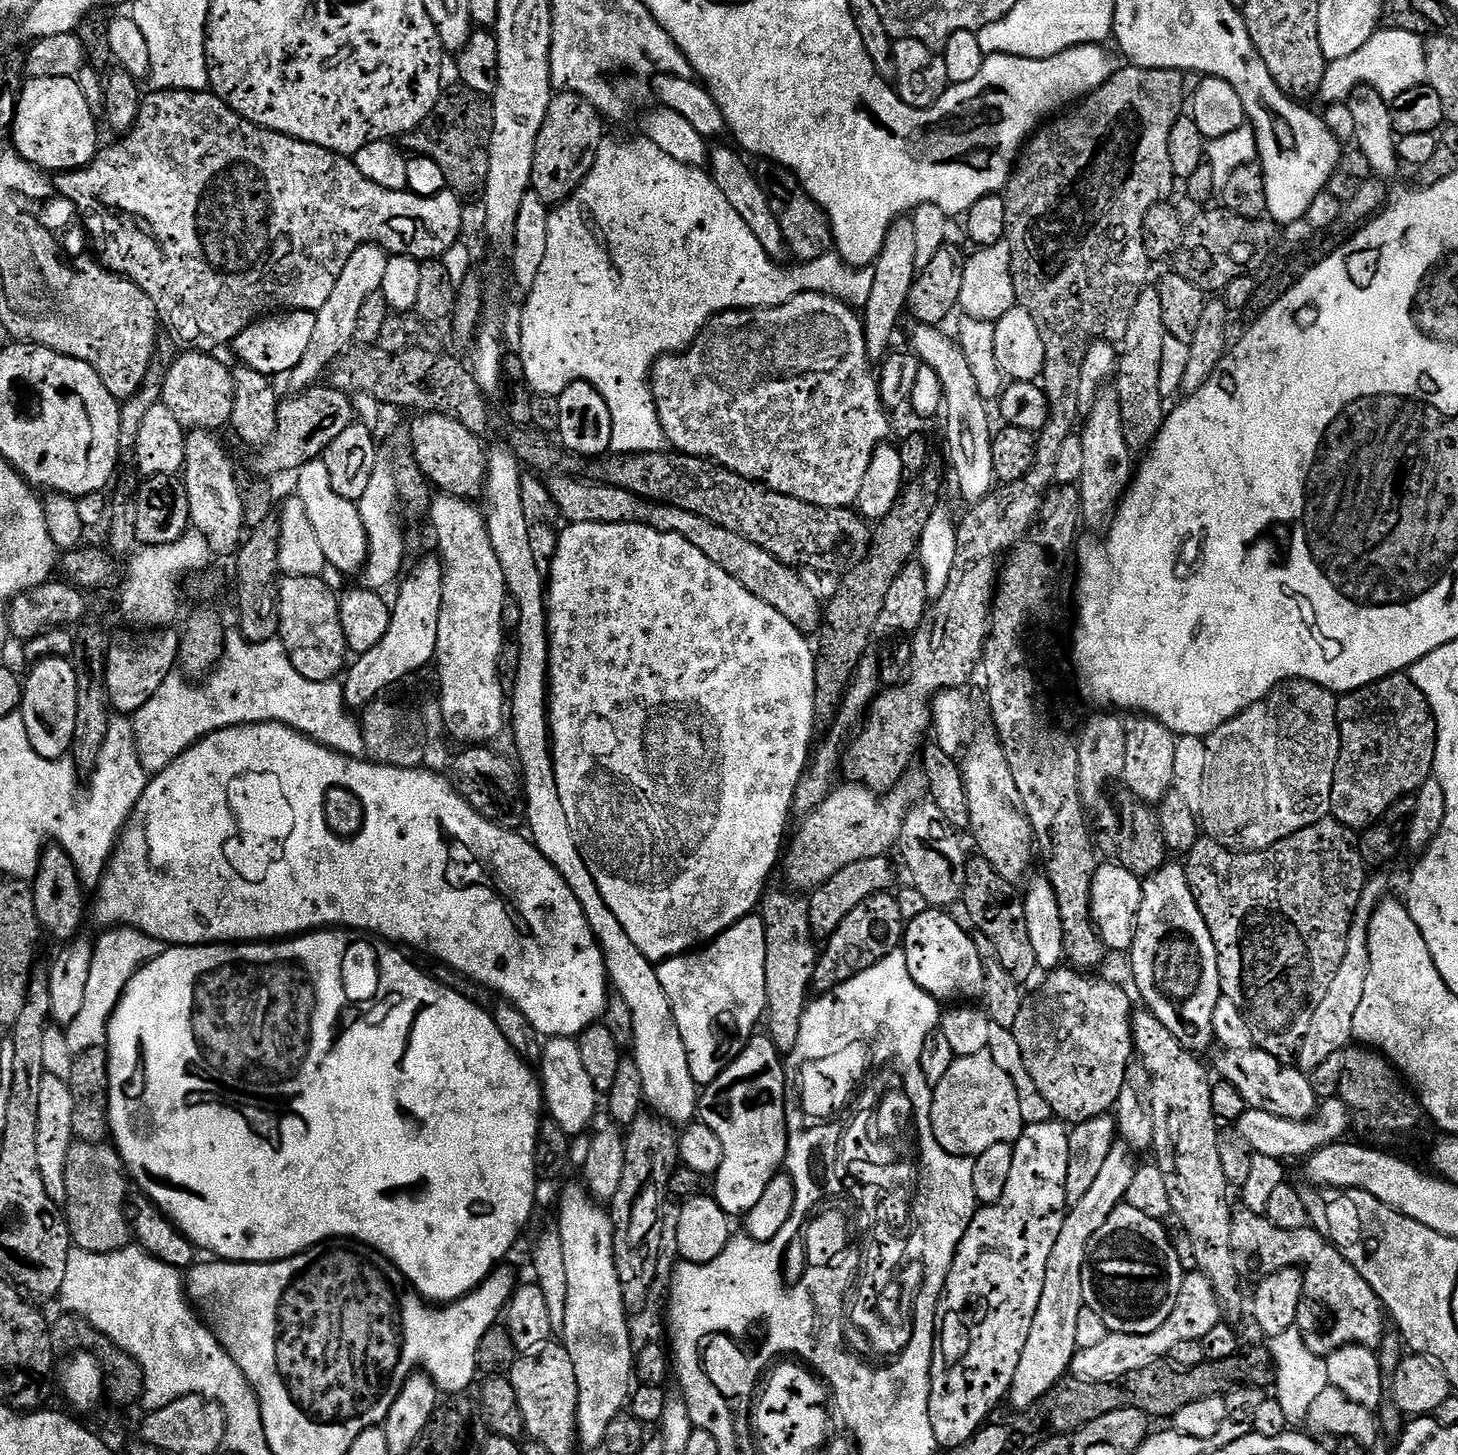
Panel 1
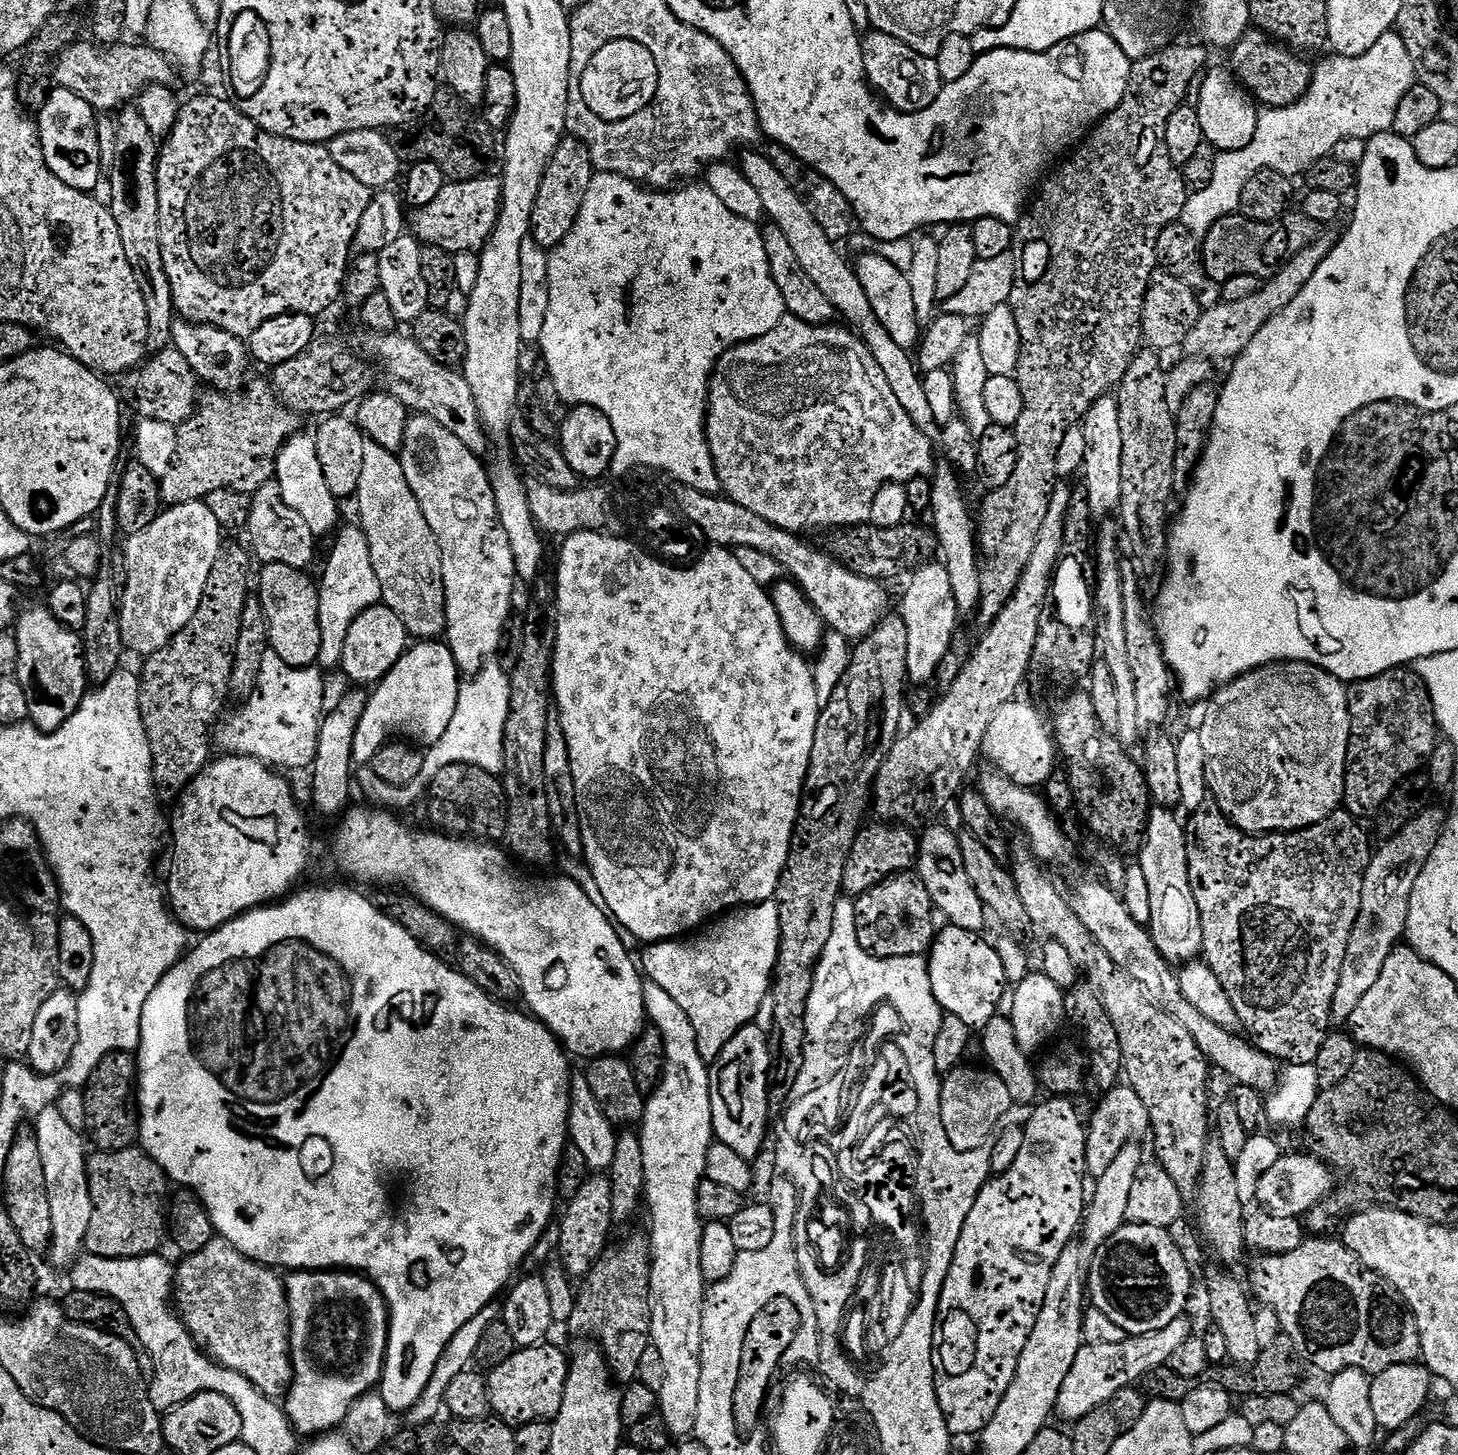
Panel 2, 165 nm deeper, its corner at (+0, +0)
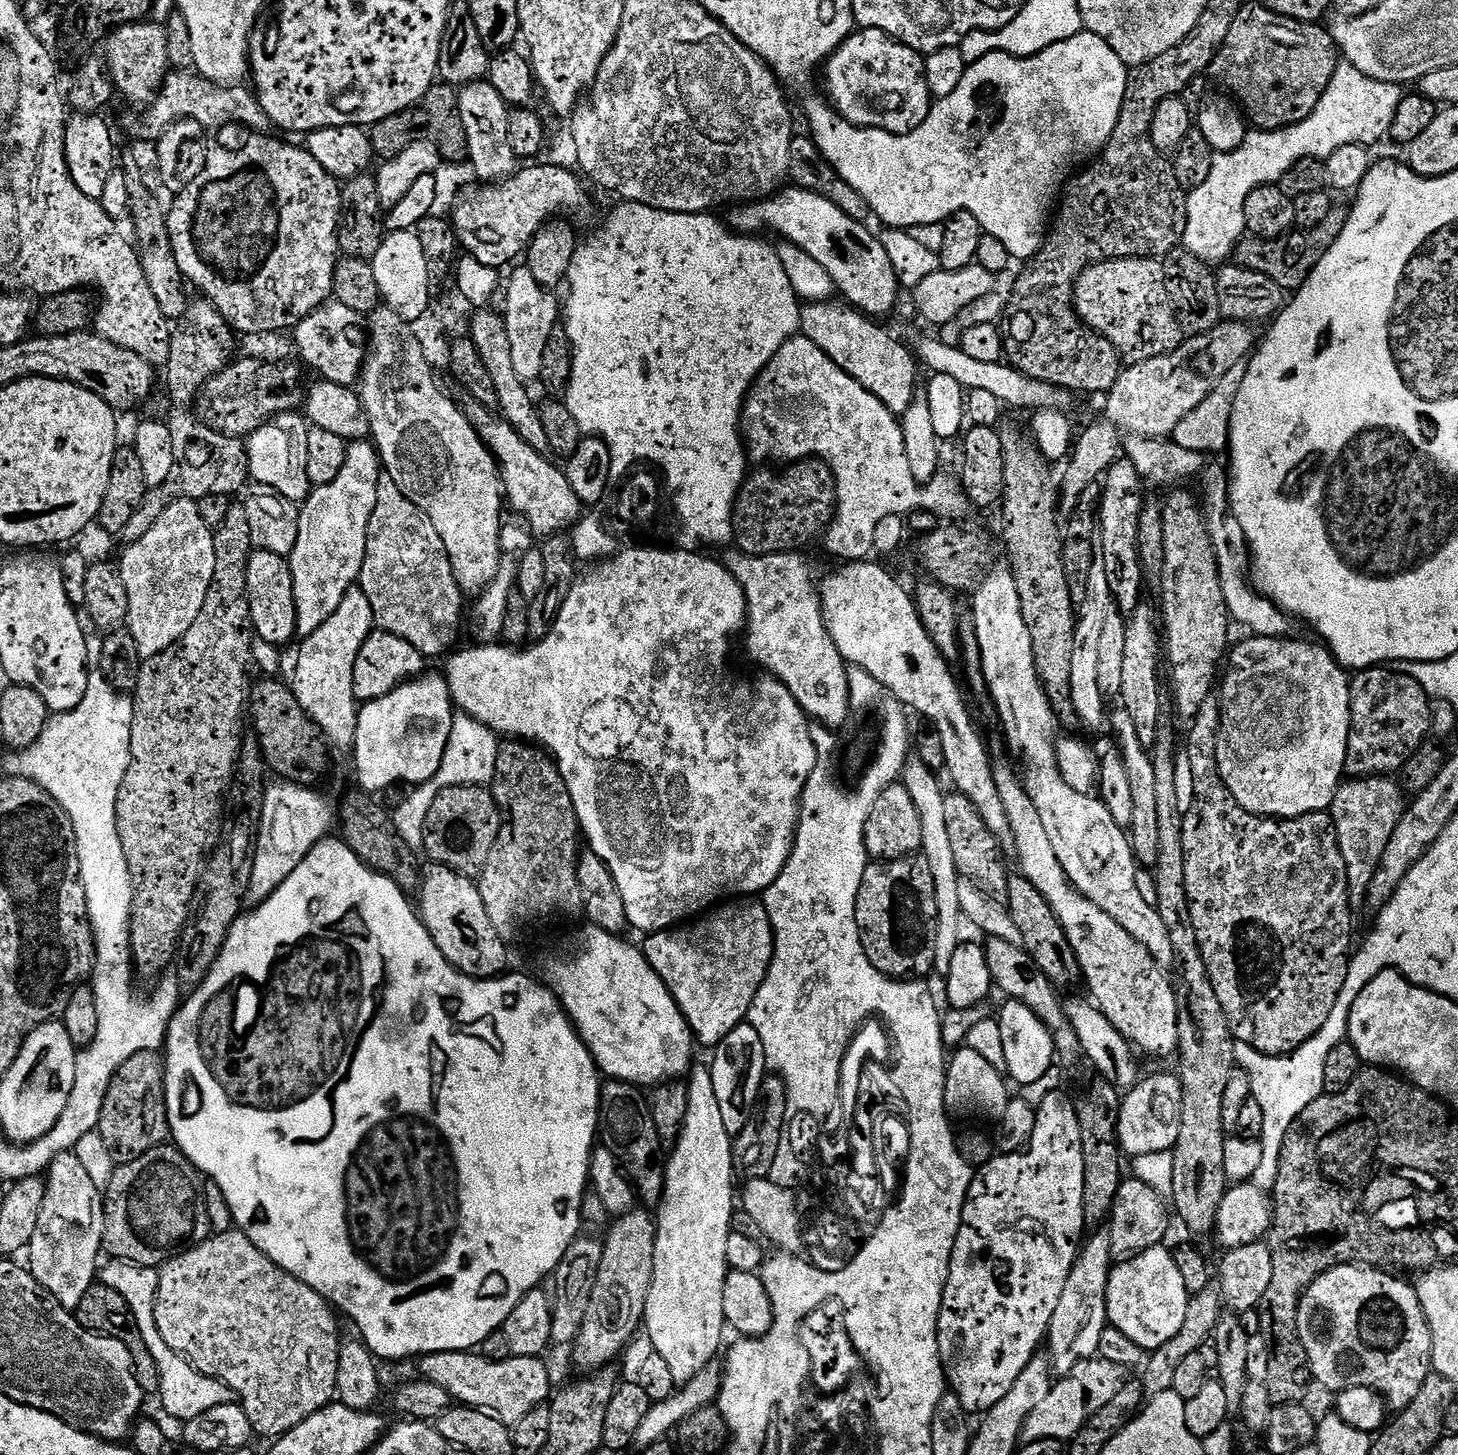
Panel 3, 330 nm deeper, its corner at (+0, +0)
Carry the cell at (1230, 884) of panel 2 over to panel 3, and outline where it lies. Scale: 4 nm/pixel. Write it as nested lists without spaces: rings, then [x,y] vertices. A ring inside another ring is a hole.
[[[1215,695],[1202,702],[1202,710],[1194,719],[1188,732],[1188,748],[1186,754],[1190,758],[1190,767],[1194,773],[1194,802],[1190,811],[1184,814],[1184,853],[1186,854],[1186,894],[1190,902],[1190,918],[1194,918],[1194,930],[1198,938],[1198,946],[1202,958],[1206,962],[1206,970],[1210,982],[1214,986],[1214,994],[1218,994],[1218,1002],[1222,1002],[1222,1010],[1226,1010],[1228,1025],[1236,1040],[1254,1046],[1264,1056],[1286,1056],[1295,1048],[1301,1048],[1322,1026],[1326,1026],[1326,1018],[1330,1018],[1330,1010],[1334,1010],[1334,1002],[1338,1002],[1338,994],[1346,982],[1352,944],[1352,912],[1346,862],[1342,858],[1342,850],[1338,846],[1336,827],[1332,825],[1332,817],[1328,812],[1311,812],[1305,816],[1297,816],[1295,820],[1281,820],[1266,816],[1255,816],[1248,812],[1230,794],[1230,790],[1222,782],[1218,762],[1216,761],[1216,743],[1220,729],[1220,702]]]

